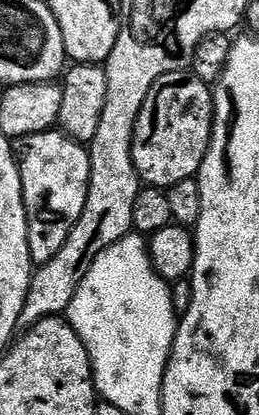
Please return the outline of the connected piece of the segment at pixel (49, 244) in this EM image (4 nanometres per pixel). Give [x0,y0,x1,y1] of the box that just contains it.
[18,129,90,260]

